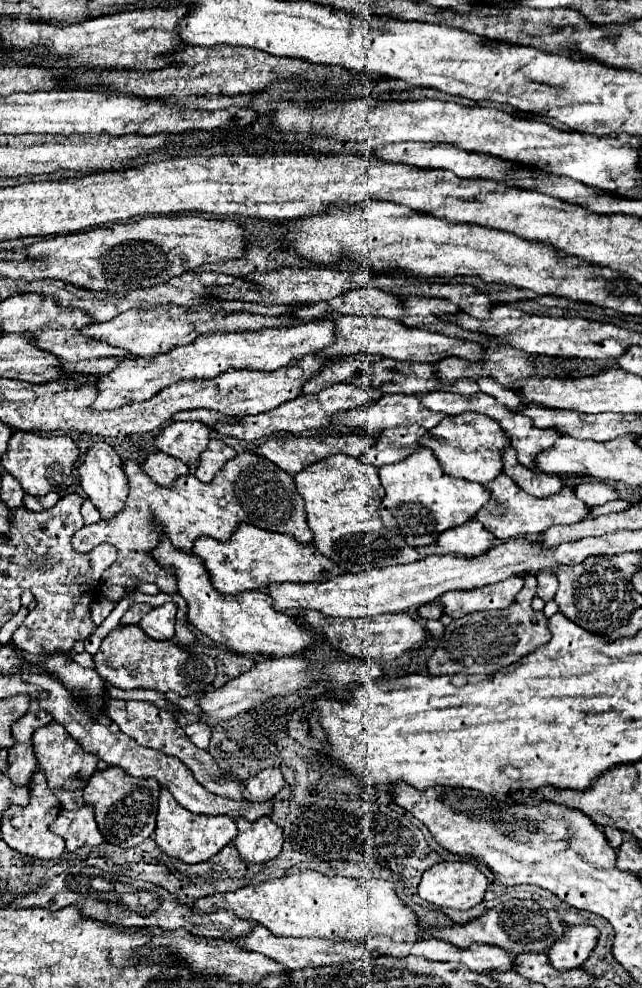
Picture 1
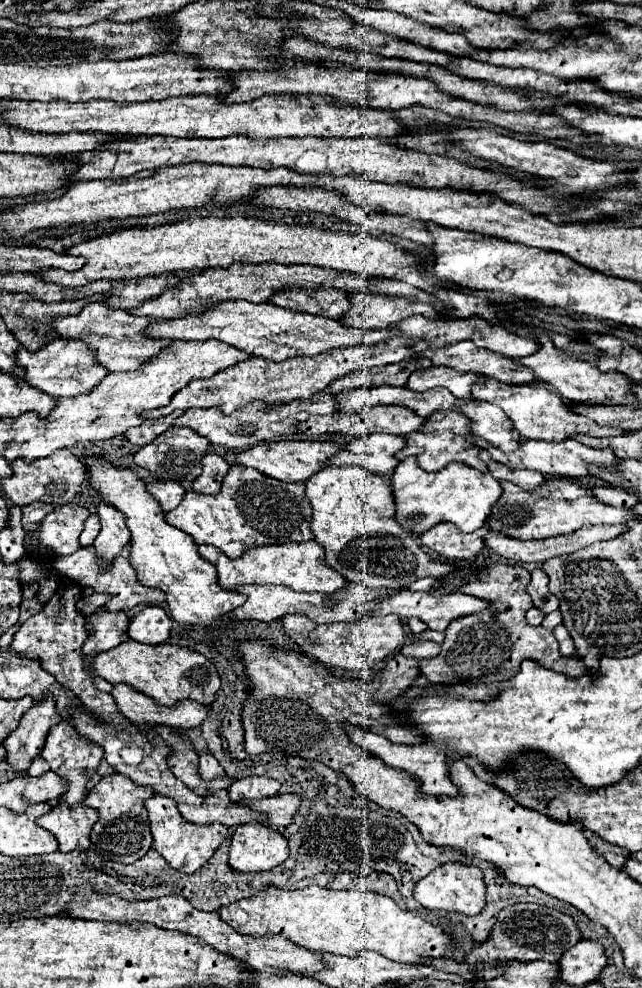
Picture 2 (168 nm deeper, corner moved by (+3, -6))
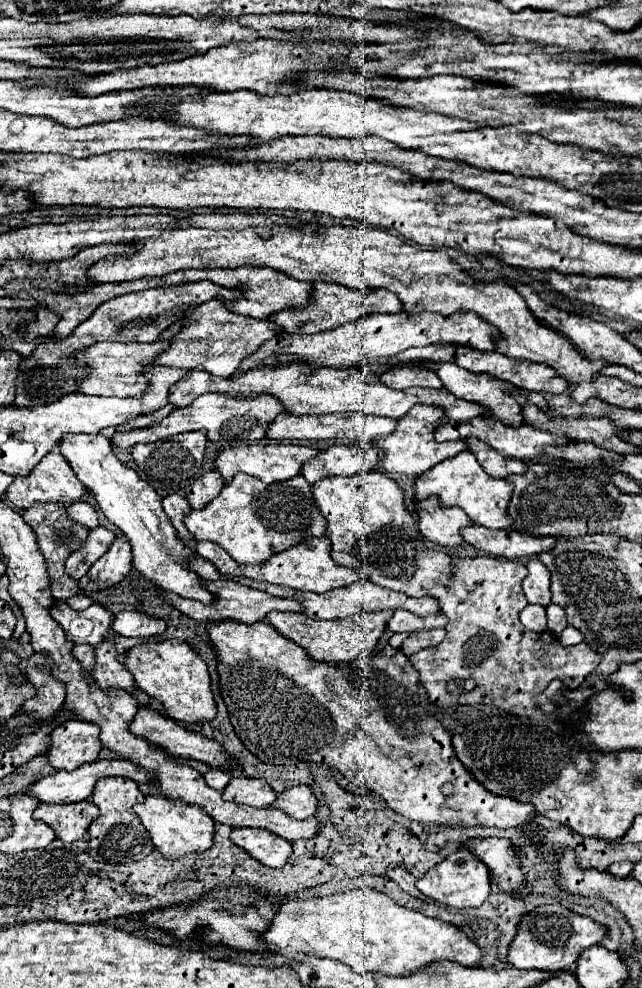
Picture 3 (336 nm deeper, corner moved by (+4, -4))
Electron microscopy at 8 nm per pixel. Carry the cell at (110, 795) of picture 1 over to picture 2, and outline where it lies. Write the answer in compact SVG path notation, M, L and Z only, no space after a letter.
M120 773L104 775L94 785L94 789L86 795L84 803L88 807L96 809L100 815L92 827L90 841L92 841L92 849L102 859L110 859L110 861L118 861L118 863L128 865L148 853L148 849L152 847L152 833L148 827L150 823L148 823L148 813L146 813L144 801L150 799L152 795L154 795L154 791L150 787L134 785L128 777L124 777Z

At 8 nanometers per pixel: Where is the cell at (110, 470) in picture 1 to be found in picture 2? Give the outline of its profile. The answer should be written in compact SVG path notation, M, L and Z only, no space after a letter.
M100 501L98 517L100 517L102 529L94 541L94 547L104 561L110 561L130 541L130 531L126 527L126 519L122 517L122 513L118 513L118 509L114 509L106 501Z

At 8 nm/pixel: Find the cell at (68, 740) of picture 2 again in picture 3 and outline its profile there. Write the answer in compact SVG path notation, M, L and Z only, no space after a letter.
M79 719L57 725L51 733L51 749L47 753L49 763L55 770L77 769L85 763L93 763L99 757L101 741L99 727Z

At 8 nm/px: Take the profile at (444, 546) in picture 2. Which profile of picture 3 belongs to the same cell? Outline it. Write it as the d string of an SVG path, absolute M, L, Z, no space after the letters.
M425 499L415 505L419 515L419 531L425 539L445 547L459 547L463 543L461 527L471 521L461 507L441 507L437 499Z

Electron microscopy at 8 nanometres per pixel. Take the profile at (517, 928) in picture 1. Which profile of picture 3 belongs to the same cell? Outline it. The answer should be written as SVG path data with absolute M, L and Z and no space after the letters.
M541 905L533 913L525 915L519 933L511 943L507 963L517 969L539 969L539 971L561 971L579 959L579 955L597 945L607 935L607 929L583 915L569 911L563 905Z

